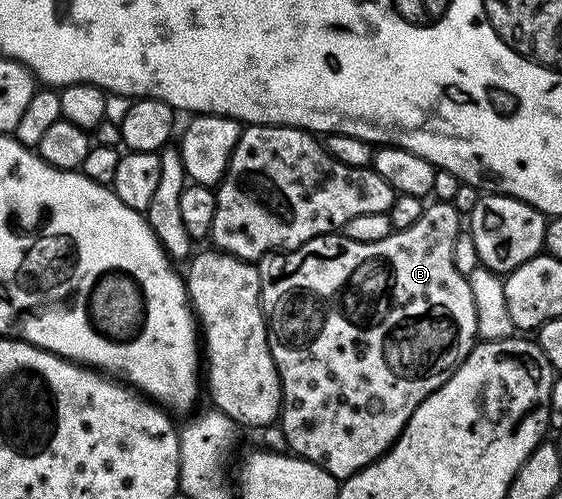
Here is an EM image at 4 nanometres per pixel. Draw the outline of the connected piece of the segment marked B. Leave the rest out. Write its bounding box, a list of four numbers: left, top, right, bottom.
[257,202,478,482]

